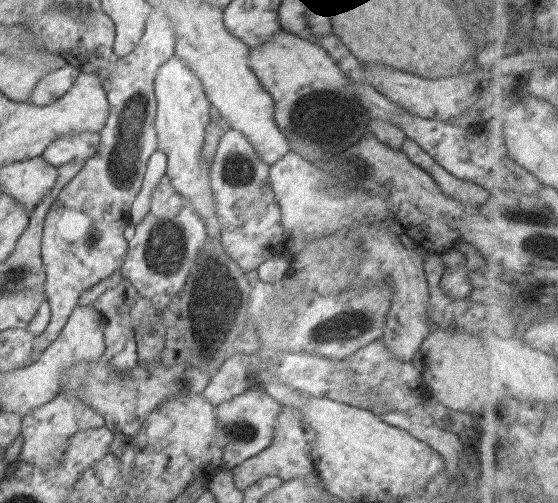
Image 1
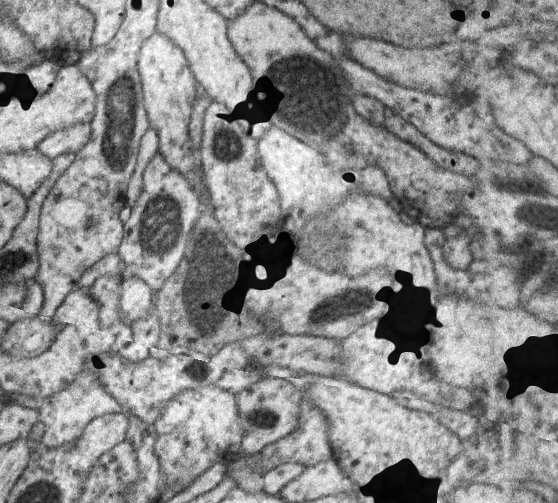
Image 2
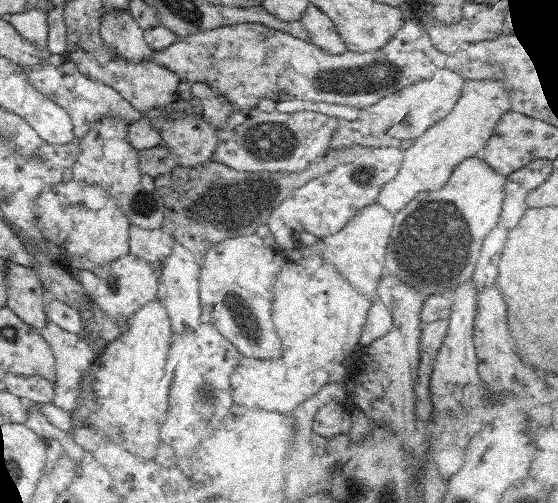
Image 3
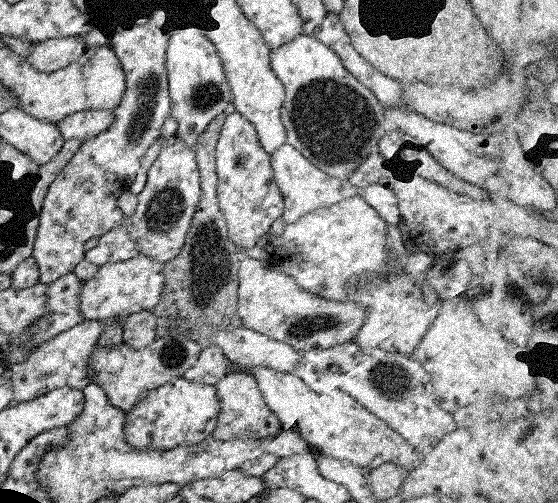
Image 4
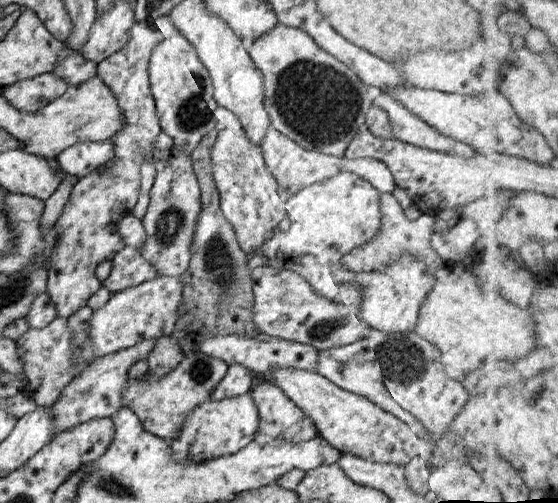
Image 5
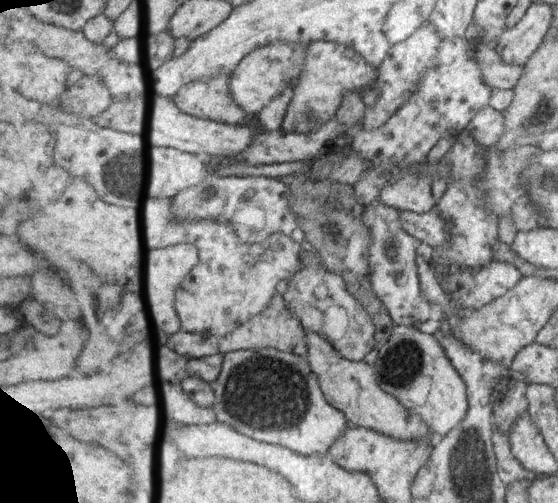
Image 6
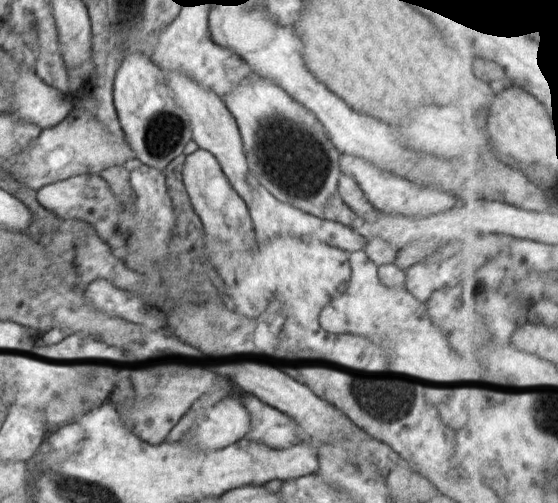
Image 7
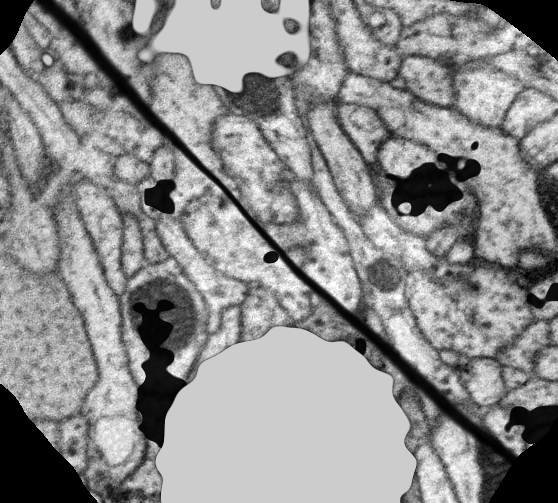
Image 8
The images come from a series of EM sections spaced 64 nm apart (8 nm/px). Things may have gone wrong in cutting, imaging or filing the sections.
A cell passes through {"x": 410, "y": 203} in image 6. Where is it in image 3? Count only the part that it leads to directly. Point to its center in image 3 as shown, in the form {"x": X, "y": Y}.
{"x": 215, "y": 110}

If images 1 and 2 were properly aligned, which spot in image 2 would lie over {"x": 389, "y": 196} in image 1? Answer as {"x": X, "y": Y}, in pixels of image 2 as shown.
{"x": 382, "y": 174}

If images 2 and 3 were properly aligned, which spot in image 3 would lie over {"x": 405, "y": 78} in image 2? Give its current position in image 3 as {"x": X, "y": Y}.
{"x": 482, "y": 335}

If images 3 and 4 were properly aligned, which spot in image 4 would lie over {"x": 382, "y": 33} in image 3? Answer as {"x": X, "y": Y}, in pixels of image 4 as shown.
{"x": 109, "y": 68}

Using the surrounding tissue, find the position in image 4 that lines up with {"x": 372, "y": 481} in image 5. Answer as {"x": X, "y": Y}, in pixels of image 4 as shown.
{"x": 342, "y": 477}

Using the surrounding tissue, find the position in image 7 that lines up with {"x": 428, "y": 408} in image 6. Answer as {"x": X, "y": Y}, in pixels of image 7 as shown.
{"x": 147, "y": 86}

